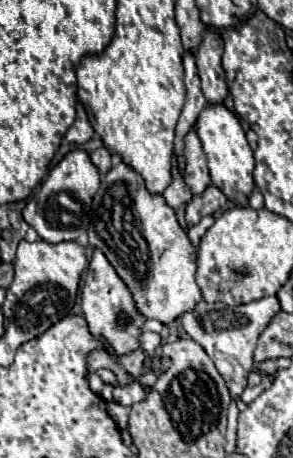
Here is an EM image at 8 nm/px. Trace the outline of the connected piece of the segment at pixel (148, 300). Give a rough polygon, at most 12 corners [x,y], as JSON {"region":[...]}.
{"region":[[128,163],[102,177],[90,245],[142,317],[202,301],[196,247]]}

